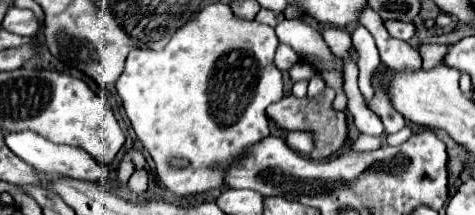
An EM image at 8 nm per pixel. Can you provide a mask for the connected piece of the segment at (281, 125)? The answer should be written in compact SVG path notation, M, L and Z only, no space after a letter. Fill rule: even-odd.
M325 88L317 98L295 98L293 94L271 104L267 108L267 116L269 120L279 128L279 130L285 130L285 132L309 132L313 136L313 142L315 142L315 148L313 148L313 154L311 158L313 160L325 160L329 156L333 156L335 152L339 152L345 142L347 142L347 134L349 134L349 128L347 128L347 112L339 112L333 108L333 98L335 98L335 90L331 88Z

